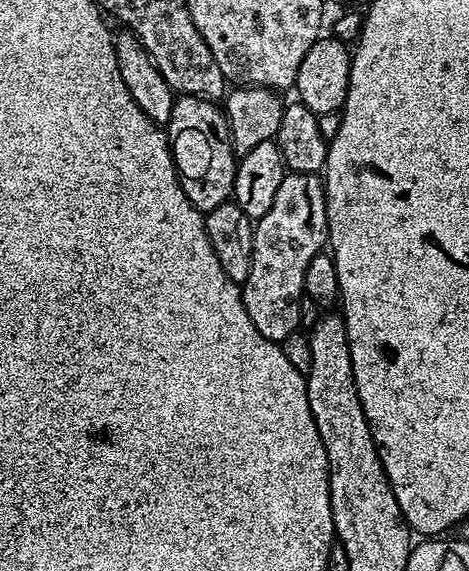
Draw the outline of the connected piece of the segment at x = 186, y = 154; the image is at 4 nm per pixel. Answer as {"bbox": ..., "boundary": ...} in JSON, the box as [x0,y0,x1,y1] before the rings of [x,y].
{"bbox":[165,94,237,212],"boundary":[[[191,94],[176,97],[173,112],[169,116],[165,129],[167,141],[171,143],[175,171],[179,173],[179,183],[185,196],[189,196],[189,204],[193,204],[193,208],[204,212],[225,204],[235,192],[237,155],[235,147],[231,144],[231,133],[224,107],[210,98],[194,98]]]}

